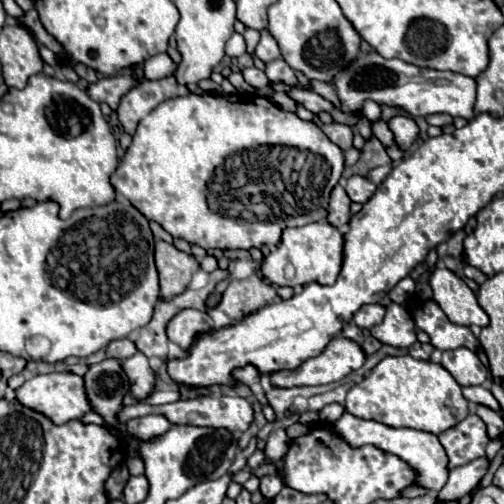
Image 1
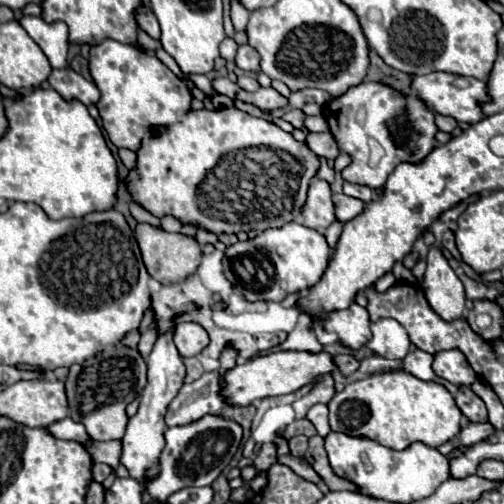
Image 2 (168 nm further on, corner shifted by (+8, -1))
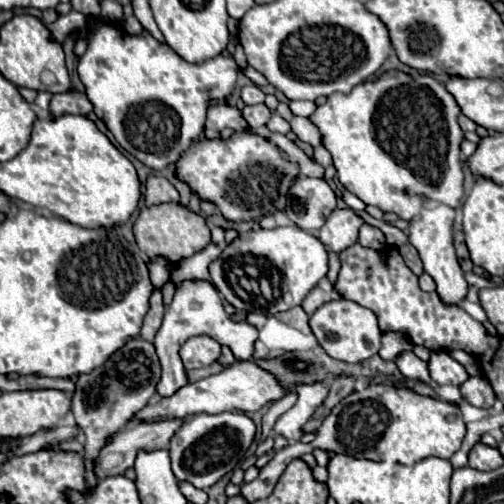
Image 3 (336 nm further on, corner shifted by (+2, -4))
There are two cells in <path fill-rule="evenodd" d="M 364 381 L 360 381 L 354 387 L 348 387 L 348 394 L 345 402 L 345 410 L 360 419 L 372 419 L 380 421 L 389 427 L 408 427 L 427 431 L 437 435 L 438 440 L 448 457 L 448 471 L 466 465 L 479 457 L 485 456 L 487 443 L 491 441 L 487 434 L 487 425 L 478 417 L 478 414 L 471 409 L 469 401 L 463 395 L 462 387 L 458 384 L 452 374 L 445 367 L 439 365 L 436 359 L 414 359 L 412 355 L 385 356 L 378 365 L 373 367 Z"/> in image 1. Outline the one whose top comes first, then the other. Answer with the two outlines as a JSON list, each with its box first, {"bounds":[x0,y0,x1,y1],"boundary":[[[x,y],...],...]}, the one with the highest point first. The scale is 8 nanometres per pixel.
[{"bounds":[345,355,472,435],"boundary":[[[412,355],[385,356],[364,381],[348,387],[345,410],[360,419],[380,421],[389,427],[408,427],[439,435],[472,412],[462,387],[436,359],[414,359]]]},{"bounds":[437,410,491,471],"boundary":[[[474,410],[437,437],[448,457],[448,471],[485,456],[486,445],[491,441],[487,425]]]}]

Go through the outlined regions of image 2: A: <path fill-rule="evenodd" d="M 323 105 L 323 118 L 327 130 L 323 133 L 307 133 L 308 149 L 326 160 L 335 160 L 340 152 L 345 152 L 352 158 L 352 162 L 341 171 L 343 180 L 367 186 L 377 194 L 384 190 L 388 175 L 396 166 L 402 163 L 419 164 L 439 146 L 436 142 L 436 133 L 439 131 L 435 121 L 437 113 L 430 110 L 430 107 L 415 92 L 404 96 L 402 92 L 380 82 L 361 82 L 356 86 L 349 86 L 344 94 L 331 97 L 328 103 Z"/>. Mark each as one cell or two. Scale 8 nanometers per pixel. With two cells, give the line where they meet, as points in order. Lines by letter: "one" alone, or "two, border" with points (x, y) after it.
A: two, border (327, 129), (333, 140), (340, 151)

